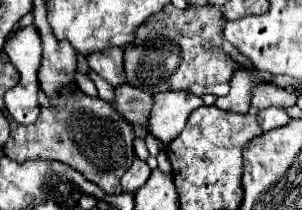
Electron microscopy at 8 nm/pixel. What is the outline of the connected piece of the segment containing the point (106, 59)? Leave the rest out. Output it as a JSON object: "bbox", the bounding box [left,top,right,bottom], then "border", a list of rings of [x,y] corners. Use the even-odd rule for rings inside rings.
{"bbox":[88,48,126,88],"border":[[[112,48],[112,50],[100,52],[100,54],[92,54],[92,58],[88,58],[88,64],[100,78],[104,78],[114,88],[126,84],[124,60],[122,60],[120,48]]]}

